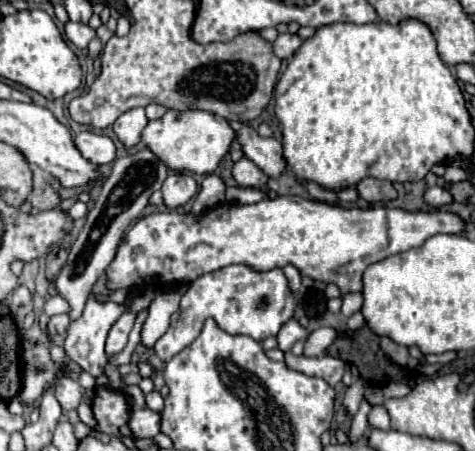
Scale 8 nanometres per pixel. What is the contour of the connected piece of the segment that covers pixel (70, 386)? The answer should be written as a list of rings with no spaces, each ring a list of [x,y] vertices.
[[[62,377],[56,383],[56,399],[62,405],[62,409],[78,409],[82,401],[82,387],[78,385],[78,381]]]

